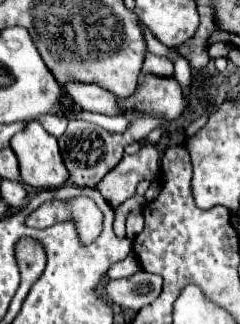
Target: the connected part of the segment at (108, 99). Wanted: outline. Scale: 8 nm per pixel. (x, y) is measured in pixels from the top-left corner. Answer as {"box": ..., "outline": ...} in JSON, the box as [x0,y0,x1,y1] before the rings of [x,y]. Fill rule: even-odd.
{"box":[65,83,125,117],"outline":[[[67,83],[65,91],[73,97],[73,101],[81,109],[101,113],[101,115],[109,115],[109,117],[119,117],[119,115],[125,113],[125,109],[119,105],[119,99],[99,85]]]}

